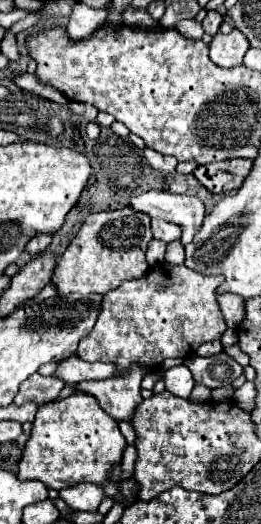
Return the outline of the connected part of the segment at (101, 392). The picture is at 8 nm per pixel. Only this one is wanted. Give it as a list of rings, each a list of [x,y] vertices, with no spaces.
[[[130,365],[130,369],[120,377],[104,380],[82,381],[80,391],[90,393],[98,399],[100,407],[116,421],[132,421],[138,405],[142,403],[140,383],[146,375],[142,365]]]

